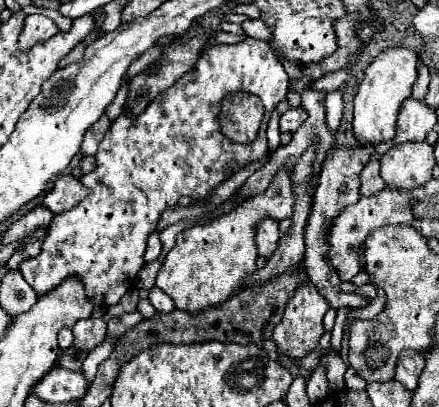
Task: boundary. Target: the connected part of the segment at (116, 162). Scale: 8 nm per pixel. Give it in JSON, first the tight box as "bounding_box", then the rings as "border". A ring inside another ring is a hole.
{"bounding_box":[18,37,290,307],"border":[[[248,37],[246,41],[236,45],[208,45],[194,69],[182,75],[182,79],[178,79],[178,83],[174,83],[170,89],[160,93],[142,115],[132,119],[126,111],[112,123],[112,127],[98,145],[96,169],[80,179],[90,189],[90,195],[74,209],[52,217],[48,225],[48,235],[40,247],[42,251],[32,259],[22,261],[18,267],[24,281],[36,291],[36,295],[46,295],[48,291],[56,289],[66,277],[78,277],[84,285],[88,301],[94,307],[116,305],[120,297],[132,287],[132,281],[144,265],[146,241],[148,235],[156,231],[160,215],[168,207],[174,207],[180,197],[204,199],[214,187],[218,187],[224,181],[224,175],[228,175],[226,167],[230,163],[242,163],[242,167],[246,167],[268,153],[268,119],[276,105],[284,101],[288,93],[288,81],[290,79],[282,63],[274,57],[272,47],[268,43],[262,43],[260,39]],[[238,91],[258,95],[264,103],[264,119],[258,137],[246,145],[234,143],[228,137],[224,137],[220,133],[218,121],[220,101]]]}

